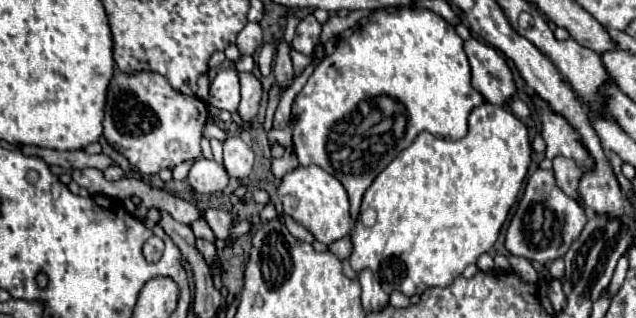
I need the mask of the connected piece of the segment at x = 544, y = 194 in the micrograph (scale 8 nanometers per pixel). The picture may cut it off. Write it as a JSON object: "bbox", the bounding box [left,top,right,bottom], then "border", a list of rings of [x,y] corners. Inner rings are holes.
{"bbox":[505,169,587,263],"border":[[[537,169],[529,177],[523,199],[509,223],[505,247],[511,255],[519,255],[537,263],[551,263],[569,251],[571,243],[579,237],[583,223],[587,223],[583,205],[557,185],[553,171]]]}

